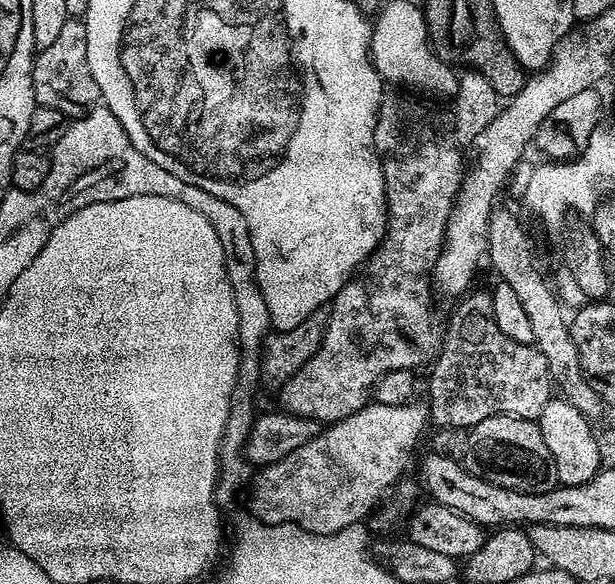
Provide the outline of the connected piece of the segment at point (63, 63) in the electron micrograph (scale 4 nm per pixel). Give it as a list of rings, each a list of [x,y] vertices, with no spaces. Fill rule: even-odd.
[[[67,18],[53,45],[36,54],[35,64],[31,67],[31,76],[35,102],[40,107],[57,109],[57,113],[61,113],[64,117],[78,117],[87,115],[93,108],[100,106],[97,81],[93,81],[93,73],[89,73],[87,25],[82,18]]]

